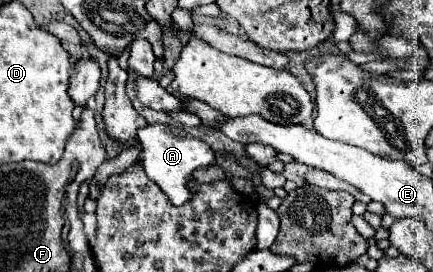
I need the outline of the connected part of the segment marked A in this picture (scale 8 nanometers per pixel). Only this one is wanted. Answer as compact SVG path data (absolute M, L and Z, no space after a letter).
M153 123L137 129L137 139L143 145L143 167L147 171L147 177L163 189L163 193L169 197L173 205L183 205L185 201L189 201L191 193L187 189L187 181L193 175L193 171L197 167L207 167L215 163L215 153L211 151L211 147L183 129Z

